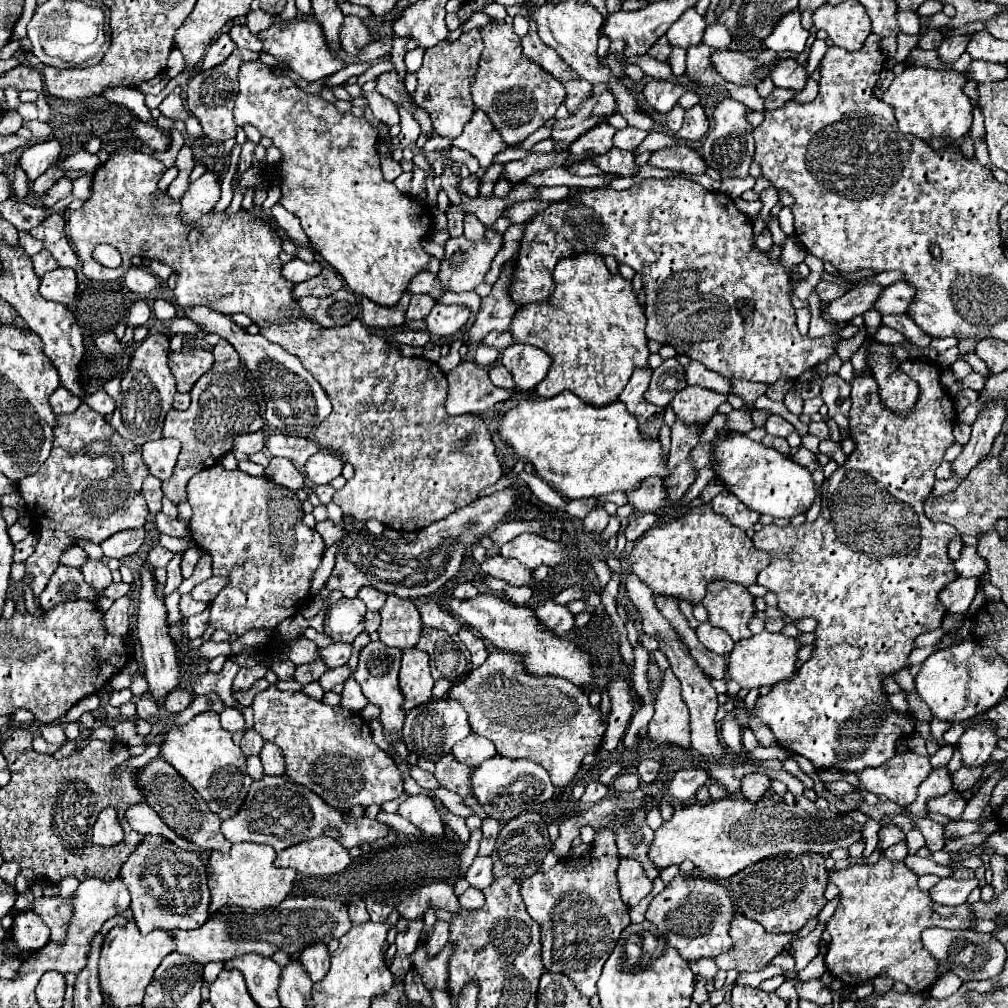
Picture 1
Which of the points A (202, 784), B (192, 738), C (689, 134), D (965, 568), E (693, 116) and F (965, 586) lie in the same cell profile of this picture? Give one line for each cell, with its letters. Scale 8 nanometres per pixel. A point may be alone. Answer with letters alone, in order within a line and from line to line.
A B
C E
D
F

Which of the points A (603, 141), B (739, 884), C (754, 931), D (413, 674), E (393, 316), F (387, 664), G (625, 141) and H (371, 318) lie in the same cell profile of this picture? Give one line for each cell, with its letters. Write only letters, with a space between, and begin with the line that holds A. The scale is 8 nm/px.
A
B
C
D
E H
F
G

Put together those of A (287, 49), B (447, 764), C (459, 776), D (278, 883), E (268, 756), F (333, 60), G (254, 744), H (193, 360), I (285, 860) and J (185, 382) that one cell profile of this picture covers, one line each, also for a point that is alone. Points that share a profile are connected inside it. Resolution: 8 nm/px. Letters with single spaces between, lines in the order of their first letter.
A F
B C
D
E
G
H J
I

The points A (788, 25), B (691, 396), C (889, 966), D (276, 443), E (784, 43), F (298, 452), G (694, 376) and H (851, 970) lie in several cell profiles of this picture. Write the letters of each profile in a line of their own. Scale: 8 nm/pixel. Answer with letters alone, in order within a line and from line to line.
A E
B
C H
D F
G

